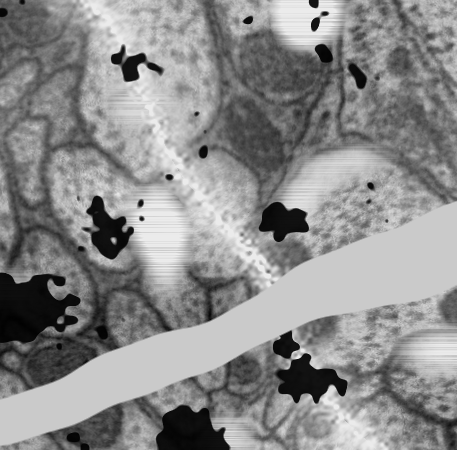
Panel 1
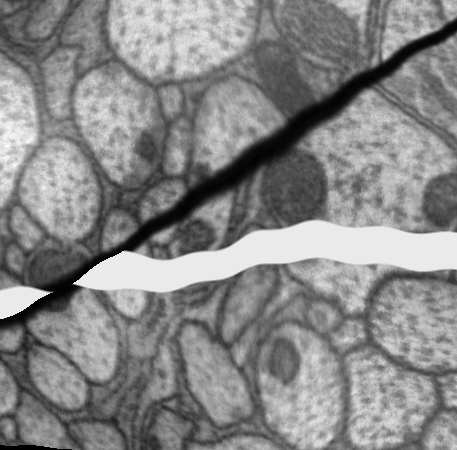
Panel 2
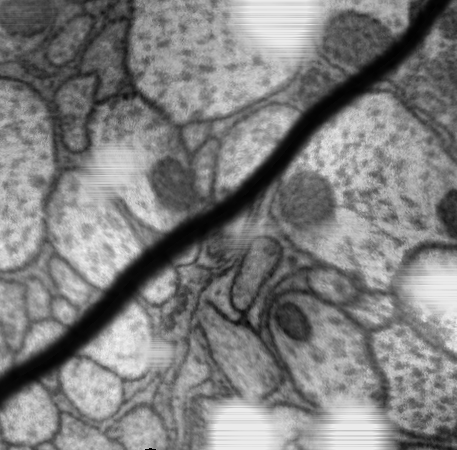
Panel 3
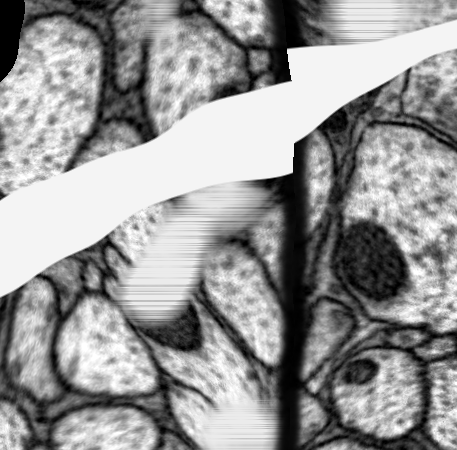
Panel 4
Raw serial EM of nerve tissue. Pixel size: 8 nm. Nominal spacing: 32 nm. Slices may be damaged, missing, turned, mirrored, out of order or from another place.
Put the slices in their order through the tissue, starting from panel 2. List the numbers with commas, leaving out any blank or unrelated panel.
2, 4, 1, 3

